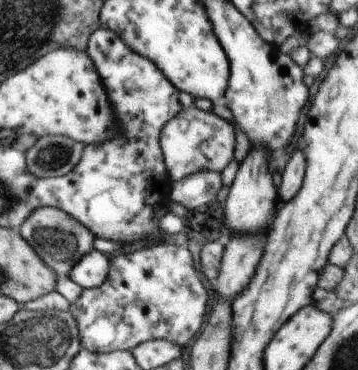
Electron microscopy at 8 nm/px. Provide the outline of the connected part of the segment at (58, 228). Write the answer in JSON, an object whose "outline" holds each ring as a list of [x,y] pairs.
{"outline":[[[41,206],[35,212],[31,212],[31,216],[27,216],[21,224],[19,232],[29,242],[29,246],[39,254],[41,260],[49,268],[53,268],[58,276],[67,276],[71,272],[71,267],[79,262],[82,256],[91,252],[95,240],[93,234],[75,218],[62,210],[47,206]]]}

